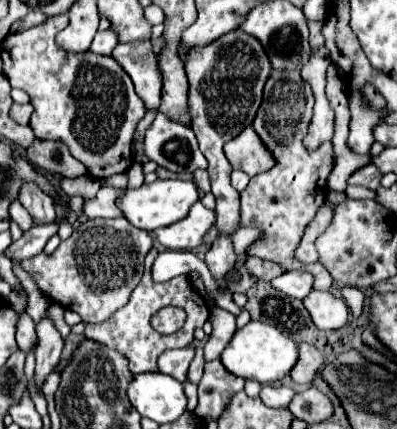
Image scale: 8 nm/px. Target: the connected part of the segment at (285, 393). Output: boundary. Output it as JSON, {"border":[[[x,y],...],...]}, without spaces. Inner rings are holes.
{"border":[[[284,384],[262,386],[262,392],[260,392],[260,400],[270,408],[288,408],[288,404],[292,402],[294,396],[296,396],[296,392]]]}

